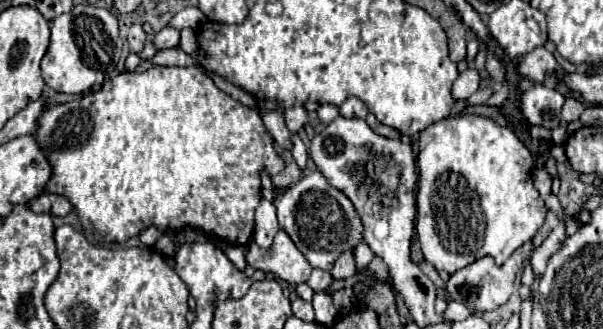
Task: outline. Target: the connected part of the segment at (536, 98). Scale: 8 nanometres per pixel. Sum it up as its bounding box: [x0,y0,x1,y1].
[522,84,564,128]

